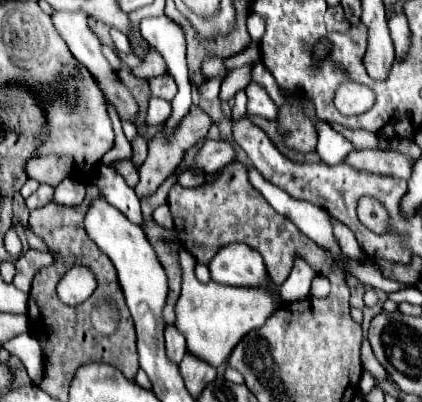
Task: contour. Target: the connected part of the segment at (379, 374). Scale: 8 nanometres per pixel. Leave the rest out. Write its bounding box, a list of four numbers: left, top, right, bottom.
[360,340,386,380]

